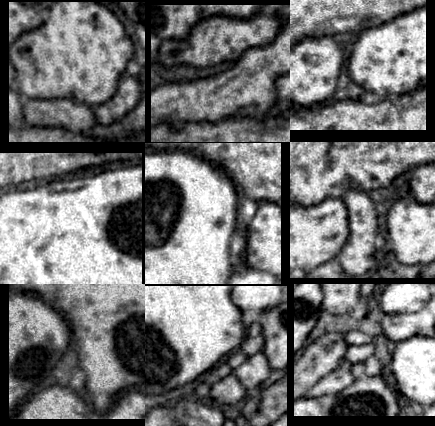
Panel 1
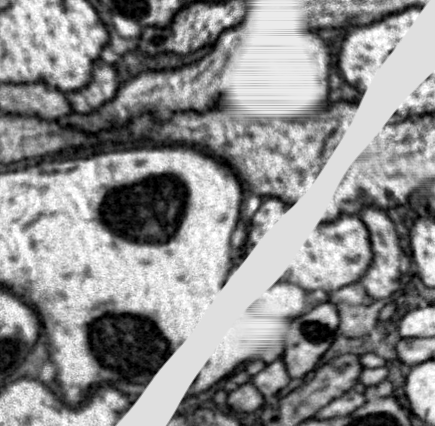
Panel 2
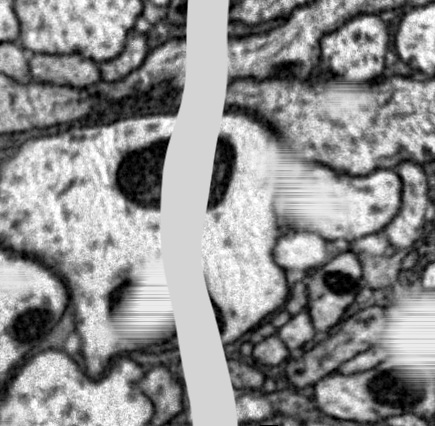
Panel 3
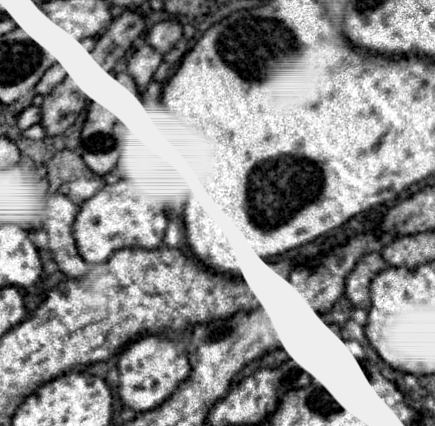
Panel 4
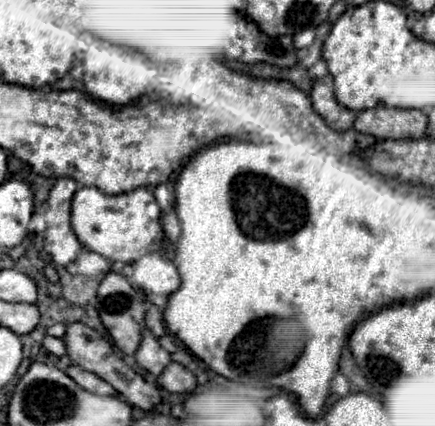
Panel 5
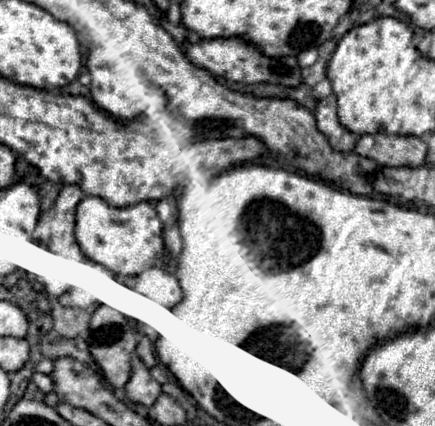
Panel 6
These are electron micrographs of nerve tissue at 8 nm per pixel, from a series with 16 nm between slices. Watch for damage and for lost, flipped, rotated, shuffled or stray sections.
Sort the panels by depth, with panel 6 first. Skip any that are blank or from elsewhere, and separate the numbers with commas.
6, 5, 4, 3, 2, 1

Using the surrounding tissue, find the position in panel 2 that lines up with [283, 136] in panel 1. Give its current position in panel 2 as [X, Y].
[269, 125]

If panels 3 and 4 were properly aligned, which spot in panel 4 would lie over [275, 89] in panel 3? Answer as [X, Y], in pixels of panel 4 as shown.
[220, 309]

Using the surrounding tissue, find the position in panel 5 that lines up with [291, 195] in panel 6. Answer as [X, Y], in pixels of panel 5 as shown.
[277, 169]

